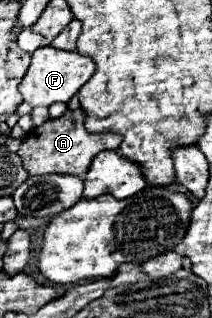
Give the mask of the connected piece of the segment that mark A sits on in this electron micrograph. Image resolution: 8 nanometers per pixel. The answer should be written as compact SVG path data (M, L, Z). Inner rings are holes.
M66 110L60 118L50 118L42 126L34 128L24 140L18 150L22 158L24 170L30 176L36 174L70 174L82 178L92 162L92 158L102 150L118 150L122 136L118 134L90 134L84 128L84 110Z

